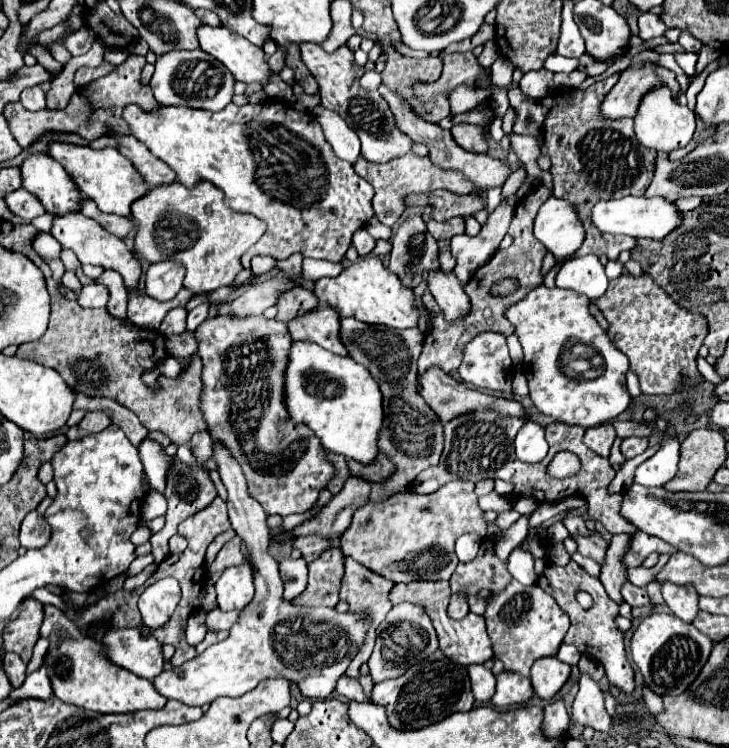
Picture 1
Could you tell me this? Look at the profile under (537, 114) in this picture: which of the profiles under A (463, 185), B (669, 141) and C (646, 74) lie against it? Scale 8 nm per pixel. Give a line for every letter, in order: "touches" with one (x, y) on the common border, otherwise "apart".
A: apart
B: touches (638, 140)
C: touches (601, 103)

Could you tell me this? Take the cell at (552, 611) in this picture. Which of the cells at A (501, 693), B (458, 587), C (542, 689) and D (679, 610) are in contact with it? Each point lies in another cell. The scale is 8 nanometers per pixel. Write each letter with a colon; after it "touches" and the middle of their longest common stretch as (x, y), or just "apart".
A: touches (516, 672)
B: touches (504, 588)
C: touches (539, 658)
D: apart

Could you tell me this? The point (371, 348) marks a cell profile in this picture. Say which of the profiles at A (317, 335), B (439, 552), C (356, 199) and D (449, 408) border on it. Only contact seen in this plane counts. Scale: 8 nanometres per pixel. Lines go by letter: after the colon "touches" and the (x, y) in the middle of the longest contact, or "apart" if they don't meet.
A: touches (338, 338)
B: touches (380, 500)
C: apart
D: touches (427, 403)

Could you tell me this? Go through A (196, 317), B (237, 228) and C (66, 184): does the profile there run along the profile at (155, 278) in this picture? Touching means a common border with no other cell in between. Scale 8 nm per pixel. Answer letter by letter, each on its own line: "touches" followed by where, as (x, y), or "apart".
A: apart
B: touches (177, 262)
C: apart

